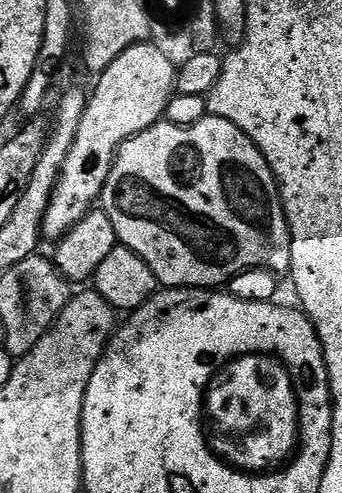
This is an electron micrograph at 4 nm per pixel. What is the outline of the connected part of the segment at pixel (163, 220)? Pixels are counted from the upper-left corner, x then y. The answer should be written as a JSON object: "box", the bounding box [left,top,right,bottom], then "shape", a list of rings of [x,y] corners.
{"box":[99,114,292,288],"shape":[[[207,114],[202,121],[198,121],[192,127],[179,127],[173,123],[161,121],[155,123],[150,129],[130,137],[116,153],[116,160],[112,162],[112,168],[106,177],[106,185],[104,192],[100,194],[99,202],[114,225],[117,240],[134,253],[138,253],[138,257],[142,257],[142,261],[150,265],[157,284],[165,288],[220,285],[232,279],[237,272],[248,268],[268,268],[273,273],[287,272],[291,268],[292,237],[289,233],[288,222],[285,220],[284,206],[280,203],[280,188],[276,178],[272,176],[270,165],[266,157],[262,157],[258,145],[254,145],[254,141],[250,141],[250,137],[246,137],[246,133],[238,129],[238,125],[217,115]]]}

